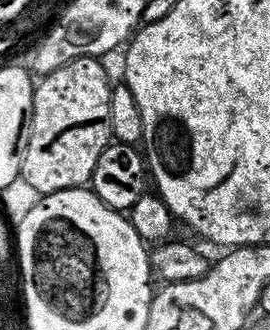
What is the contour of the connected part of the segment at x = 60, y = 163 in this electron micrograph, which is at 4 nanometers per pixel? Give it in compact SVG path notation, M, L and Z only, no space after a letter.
M79 57L41 76L35 82L30 124L26 130L26 144L22 149L20 171L22 181L25 181L36 195L87 186L92 180L94 163L98 163L98 155L102 155L104 148L113 140L110 127L112 85L110 80L108 81L104 64L105 62L98 57Z

